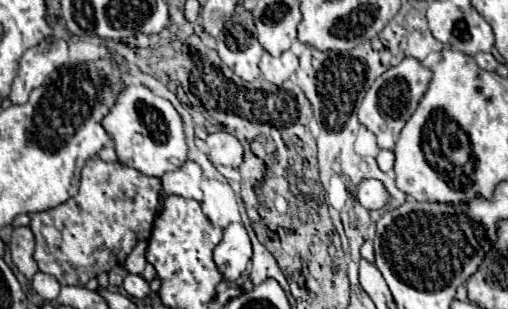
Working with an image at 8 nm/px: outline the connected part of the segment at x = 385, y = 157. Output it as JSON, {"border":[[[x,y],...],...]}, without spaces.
{"border":[[[379,151],[379,155],[377,155],[377,163],[379,163],[379,169],[381,169],[381,171],[389,173],[389,171],[393,169],[393,161],[395,161],[393,151]]]}

